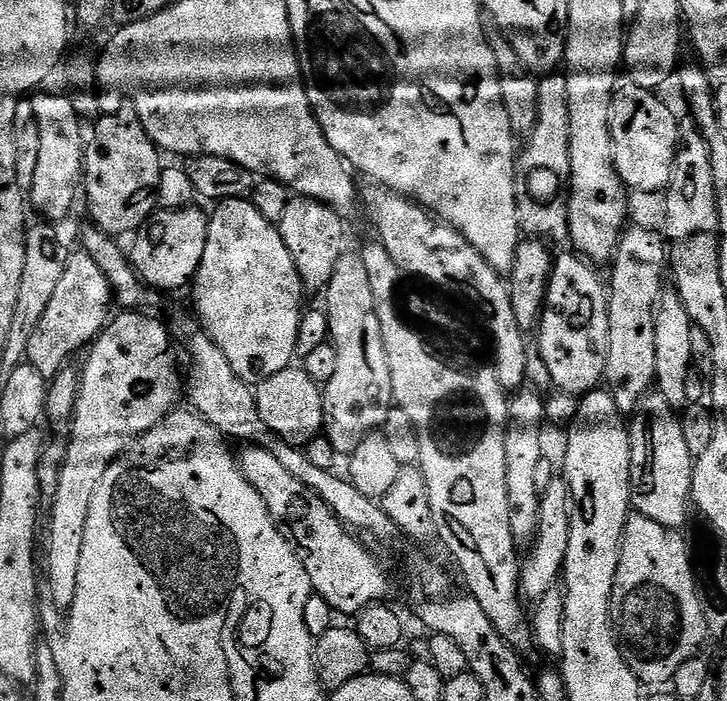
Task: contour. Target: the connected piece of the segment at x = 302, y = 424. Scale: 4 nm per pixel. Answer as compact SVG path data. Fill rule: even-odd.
M289 366L270 378L261 380L255 385L258 414L262 414L262 422L278 434L286 442L297 446L307 446L315 436L324 432L324 393L321 385L306 374L303 367Z

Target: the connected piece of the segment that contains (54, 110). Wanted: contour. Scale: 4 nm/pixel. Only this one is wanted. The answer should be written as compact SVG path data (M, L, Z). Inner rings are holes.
M40 90L31 97L32 105L34 106L34 118L38 118L38 134L42 138L42 146L38 150L38 166L34 169L34 182L30 189L30 204L37 208L41 212L43 219L48 222L57 222L56 220L64 220L68 216L68 211L72 208L72 203L76 200L76 192L78 196L78 189L82 184L82 177L84 175L84 150L86 147L86 132L80 129L82 125L82 119L78 113L75 112L75 108L72 105L72 100L69 99L67 95L64 96L51 96L50 93L44 92L45 90Z

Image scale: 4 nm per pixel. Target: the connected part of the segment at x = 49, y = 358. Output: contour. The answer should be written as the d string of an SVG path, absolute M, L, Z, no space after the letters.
M73 251L64 263L62 279L58 281L50 303L30 337L27 363L32 364L34 370L38 370L38 374L46 378L58 375L62 369L69 367L71 360L68 359L75 352L83 353L104 331L104 325L108 323L113 308L112 287L110 282L106 282L106 274L102 274L94 258L90 258L84 251Z

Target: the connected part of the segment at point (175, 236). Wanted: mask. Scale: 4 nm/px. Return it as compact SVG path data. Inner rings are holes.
M196 207L157 210L149 216L148 221L135 233L134 239L136 241L133 242L132 248L130 247L132 269L139 274L144 283L149 284L161 293L167 294L167 292L174 291L175 288L185 287L184 289L187 289L202 262L202 254L206 254L209 213Z

